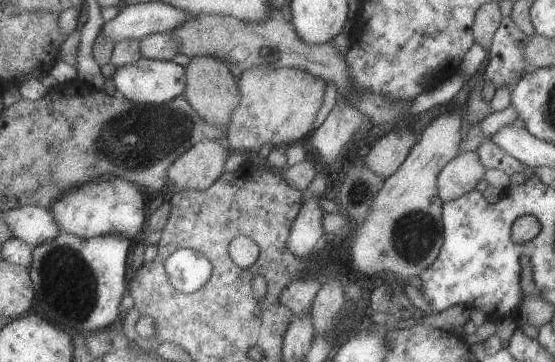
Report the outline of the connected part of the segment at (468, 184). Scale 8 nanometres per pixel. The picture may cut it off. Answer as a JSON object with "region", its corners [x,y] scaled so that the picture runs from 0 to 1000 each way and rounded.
{"region":[[[856,420],[827,423],[789,478],[786,517],[793,558],[823,550],[856,525],[861,500],[872,494],[872,478]]]}

